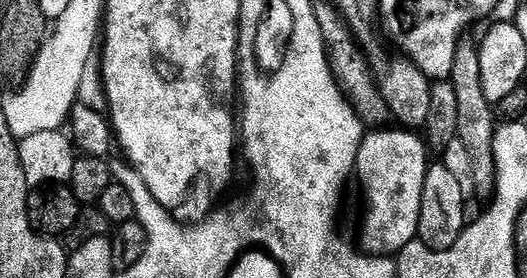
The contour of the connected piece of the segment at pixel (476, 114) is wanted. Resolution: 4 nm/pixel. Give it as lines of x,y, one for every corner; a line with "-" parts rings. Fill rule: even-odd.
460,40
455,58
453,59
453,71
450,82
458,100
458,141
465,143
465,151
469,154
469,164
473,170
474,196
480,197
483,203
490,202
495,195
497,183
497,165
493,155
493,143
495,142
495,130
497,128
497,113
493,104
485,97
481,81
481,63
476,42

